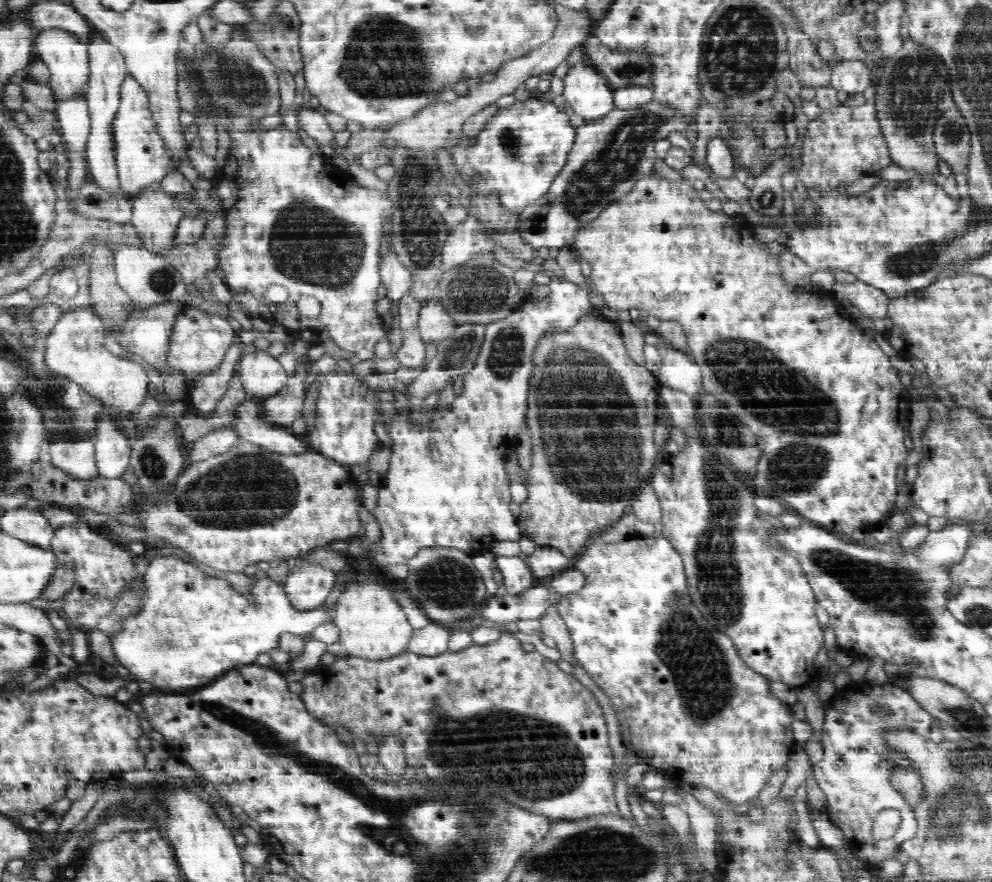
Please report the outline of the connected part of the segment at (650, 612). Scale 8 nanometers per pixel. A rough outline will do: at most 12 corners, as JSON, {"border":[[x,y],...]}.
{"border":[[662,535],[592,541],[557,605],[622,740],[756,799],[791,706]]}

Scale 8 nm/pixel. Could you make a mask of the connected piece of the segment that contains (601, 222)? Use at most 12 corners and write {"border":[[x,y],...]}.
{"border":[[654,170],[570,249],[675,320],[750,484],[886,523],[908,392],[832,290]]}

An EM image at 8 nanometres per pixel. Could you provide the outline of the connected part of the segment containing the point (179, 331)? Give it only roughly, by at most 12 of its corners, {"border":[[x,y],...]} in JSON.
{"border":[[184,306],[168,368],[187,379],[216,372],[238,334],[227,318]]}

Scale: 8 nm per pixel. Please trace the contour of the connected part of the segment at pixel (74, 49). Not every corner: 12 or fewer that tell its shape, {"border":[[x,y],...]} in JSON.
{"border":[[65,30],[34,38],[57,102],[84,97],[88,46]]}

